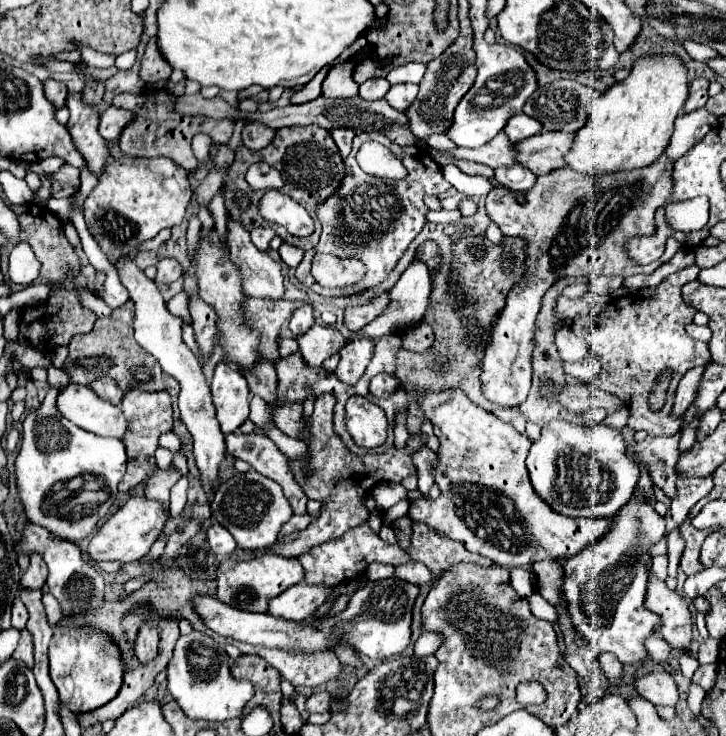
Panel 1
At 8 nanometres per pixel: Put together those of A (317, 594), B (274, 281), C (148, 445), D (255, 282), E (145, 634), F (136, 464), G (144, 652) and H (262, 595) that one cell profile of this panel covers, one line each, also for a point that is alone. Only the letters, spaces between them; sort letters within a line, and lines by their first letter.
A
B D
C F
E G
H

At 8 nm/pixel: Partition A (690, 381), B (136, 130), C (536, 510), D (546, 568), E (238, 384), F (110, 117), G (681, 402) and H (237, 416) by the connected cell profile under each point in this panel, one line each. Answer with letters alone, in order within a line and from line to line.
A G
B
C
D
E H
F

